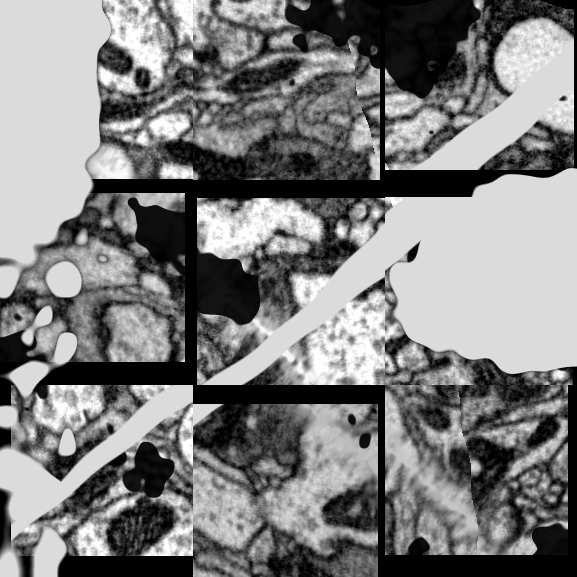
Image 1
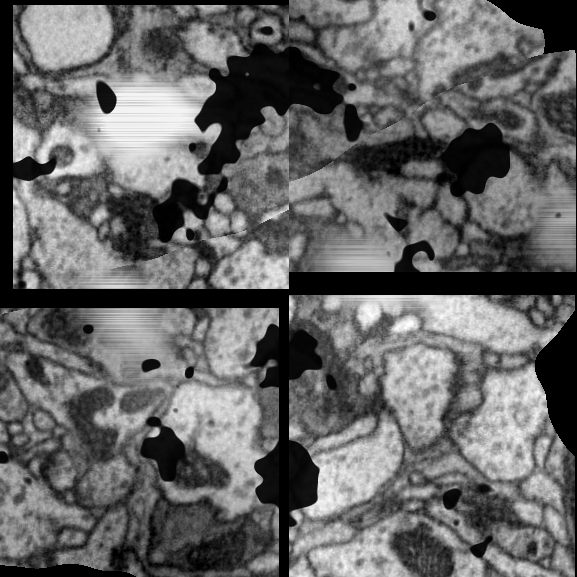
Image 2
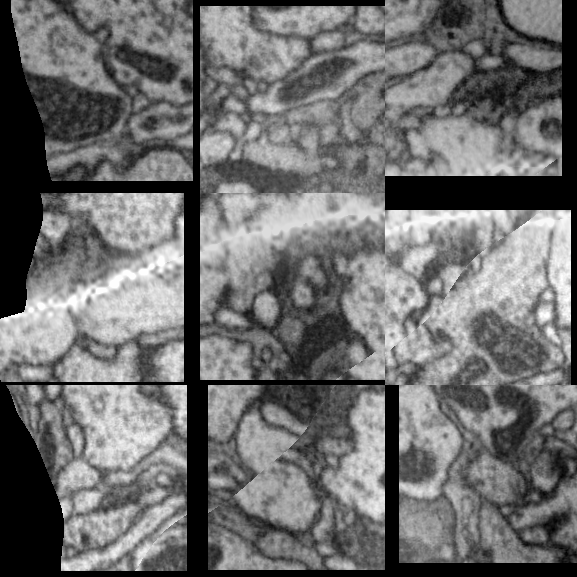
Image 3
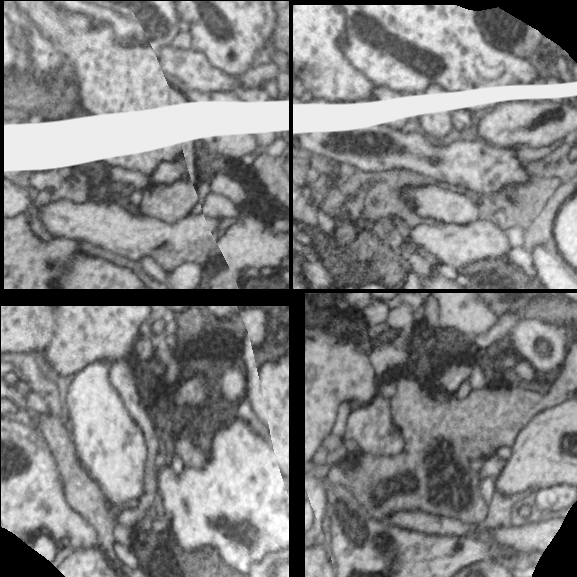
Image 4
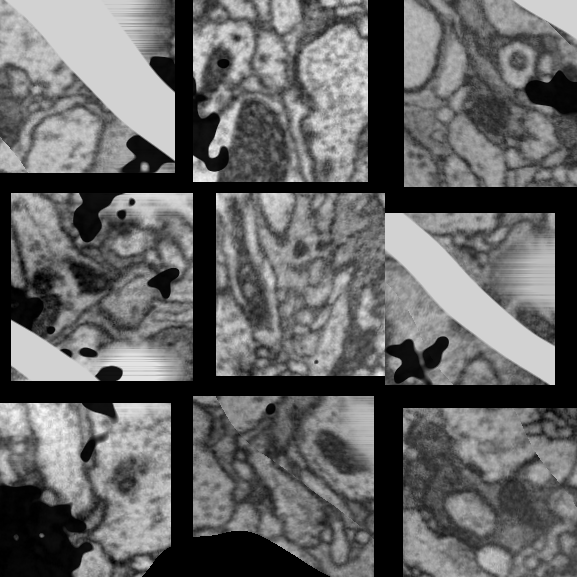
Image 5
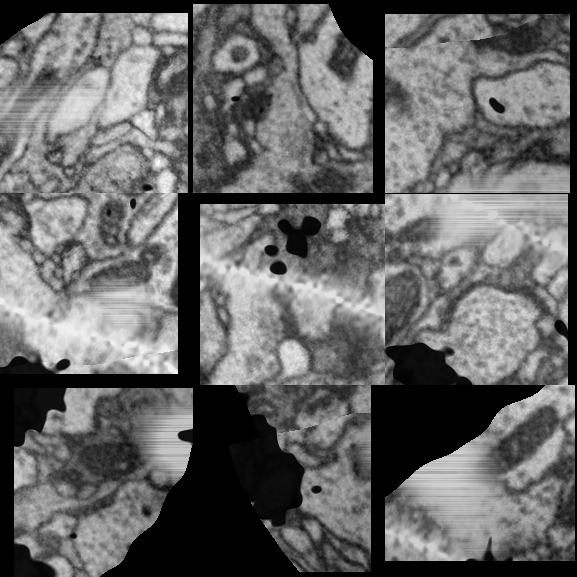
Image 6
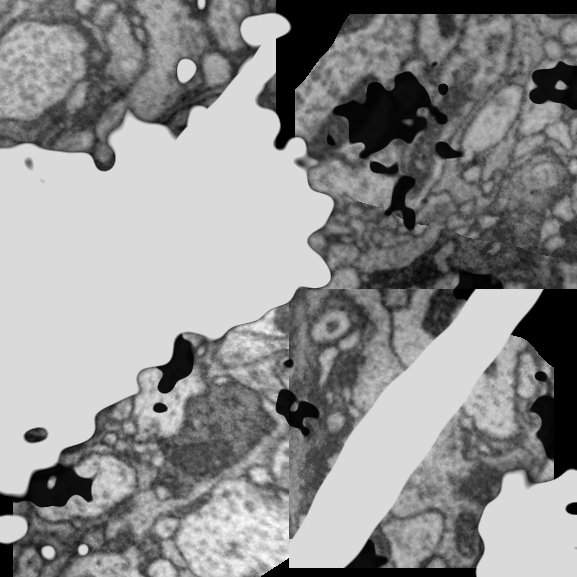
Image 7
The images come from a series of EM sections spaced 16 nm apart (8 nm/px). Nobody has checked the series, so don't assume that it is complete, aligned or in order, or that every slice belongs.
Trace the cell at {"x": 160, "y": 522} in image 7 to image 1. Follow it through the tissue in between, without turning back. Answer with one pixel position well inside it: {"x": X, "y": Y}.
{"x": 154, "y": 543}

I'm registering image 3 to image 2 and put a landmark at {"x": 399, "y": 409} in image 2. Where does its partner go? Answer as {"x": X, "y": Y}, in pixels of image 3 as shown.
{"x": 241, "y": 398}

